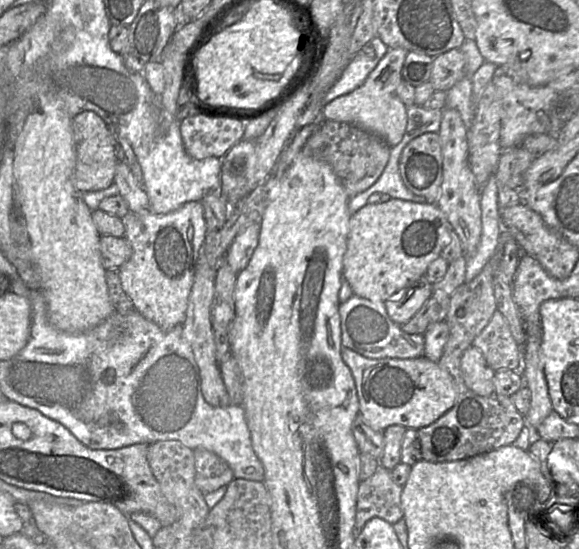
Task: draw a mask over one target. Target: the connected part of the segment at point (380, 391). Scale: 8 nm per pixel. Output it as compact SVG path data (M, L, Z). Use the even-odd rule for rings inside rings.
M342 347L341 355L354 378L359 414L376 431L383 432L394 424L413 429L426 427L455 403L457 391L452 376L425 356L415 359L369 359L345 347Z

